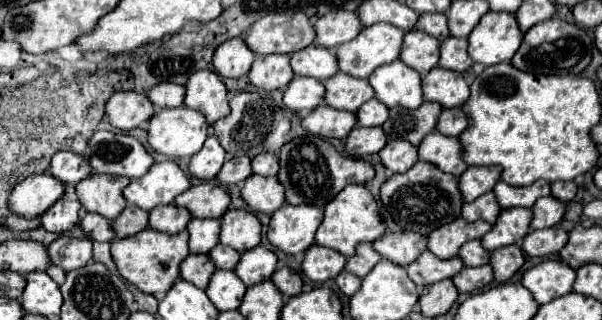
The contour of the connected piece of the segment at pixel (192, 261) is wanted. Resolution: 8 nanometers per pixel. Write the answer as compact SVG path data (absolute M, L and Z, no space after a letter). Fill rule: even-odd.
M189 254L181 262L181 276L203 290L207 288L213 272L215 272L215 264L211 262L209 254Z

